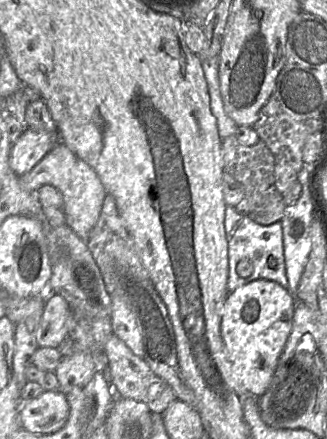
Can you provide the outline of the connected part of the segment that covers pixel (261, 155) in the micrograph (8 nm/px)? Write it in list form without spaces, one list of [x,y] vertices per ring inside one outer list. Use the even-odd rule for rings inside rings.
[[[235,135],[223,139],[222,169],[242,185],[250,207],[247,216],[263,226],[281,221],[286,205],[283,195],[275,186],[274,156],[263,141],[259,140],[252,146],[244,146],[238,142]]]

